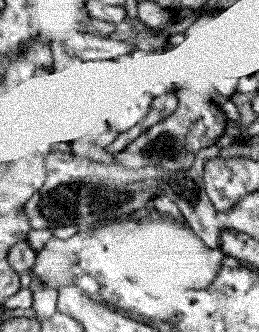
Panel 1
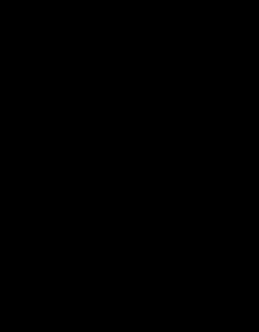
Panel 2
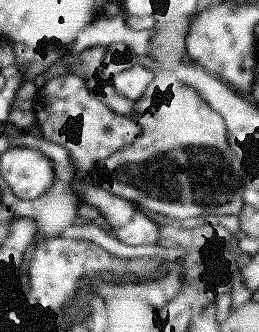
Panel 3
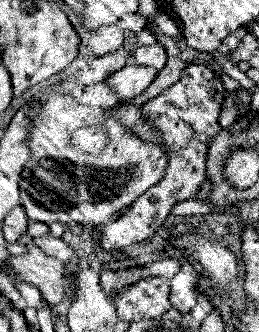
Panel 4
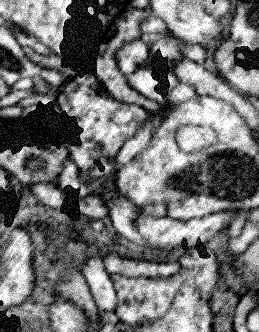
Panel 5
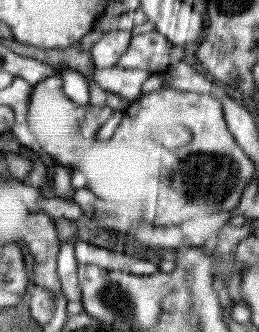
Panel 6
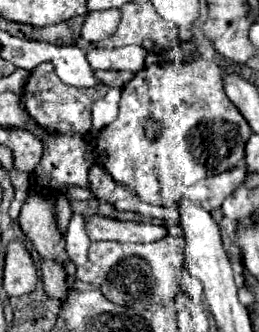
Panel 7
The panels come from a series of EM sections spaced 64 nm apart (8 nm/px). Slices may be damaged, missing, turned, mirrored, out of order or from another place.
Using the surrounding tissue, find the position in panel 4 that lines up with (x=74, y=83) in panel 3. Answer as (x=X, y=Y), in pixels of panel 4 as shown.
(x=189, y=72)

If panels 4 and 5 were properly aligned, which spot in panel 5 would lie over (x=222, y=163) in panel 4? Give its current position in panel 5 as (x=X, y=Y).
(x=59, y=161)

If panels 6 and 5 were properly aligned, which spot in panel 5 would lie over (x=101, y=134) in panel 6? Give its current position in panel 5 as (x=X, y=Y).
(x=132, y=134)

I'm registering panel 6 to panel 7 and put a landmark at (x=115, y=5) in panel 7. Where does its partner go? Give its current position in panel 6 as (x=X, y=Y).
(x=122, y=27)

